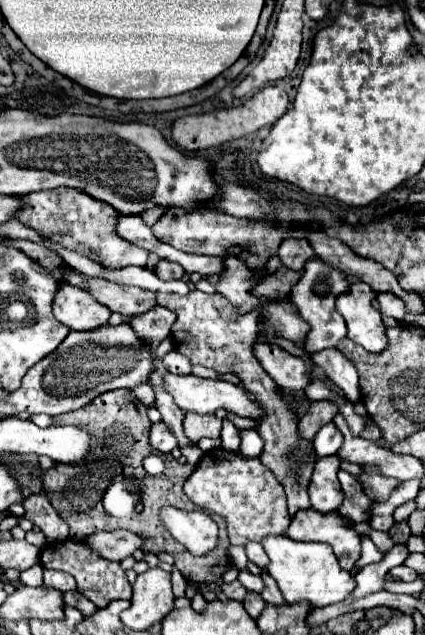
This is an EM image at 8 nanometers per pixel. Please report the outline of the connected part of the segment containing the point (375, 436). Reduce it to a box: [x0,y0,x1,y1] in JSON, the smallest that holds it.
[361,416,382,444]

